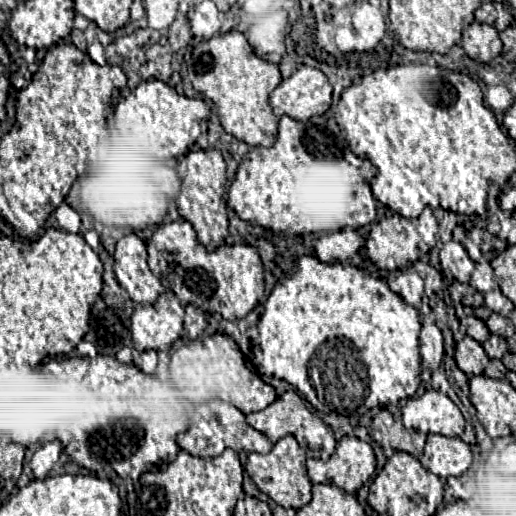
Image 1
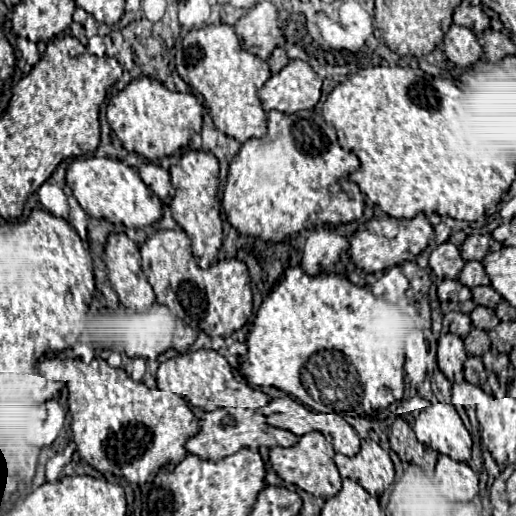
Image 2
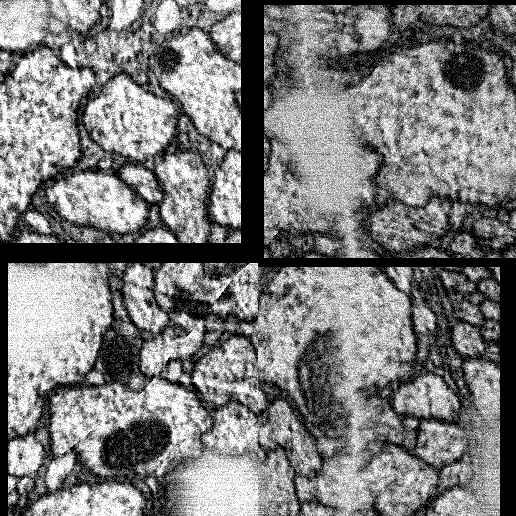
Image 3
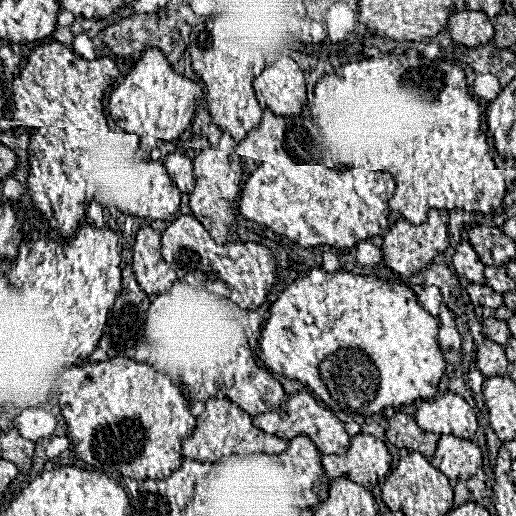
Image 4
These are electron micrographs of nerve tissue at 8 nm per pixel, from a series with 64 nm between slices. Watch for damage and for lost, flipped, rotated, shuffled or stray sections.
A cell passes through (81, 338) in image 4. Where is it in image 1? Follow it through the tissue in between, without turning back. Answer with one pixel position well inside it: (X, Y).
(6, 309)

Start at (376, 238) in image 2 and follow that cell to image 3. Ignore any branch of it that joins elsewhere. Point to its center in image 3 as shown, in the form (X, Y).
(401, 227)

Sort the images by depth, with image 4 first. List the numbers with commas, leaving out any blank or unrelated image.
4, 3, 1, 2

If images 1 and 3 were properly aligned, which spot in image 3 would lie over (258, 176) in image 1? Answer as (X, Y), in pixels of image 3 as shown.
(233, 182)

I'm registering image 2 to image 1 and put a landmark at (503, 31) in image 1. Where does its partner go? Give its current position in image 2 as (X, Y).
(481, 33)

